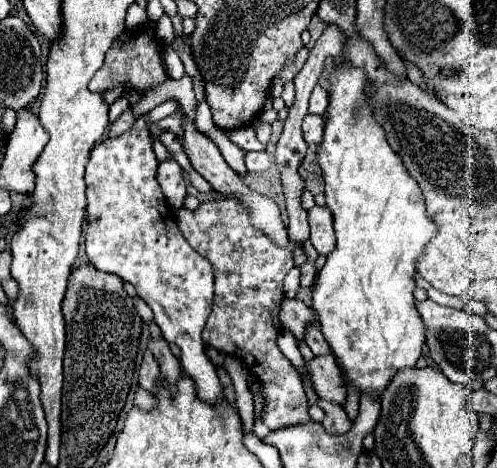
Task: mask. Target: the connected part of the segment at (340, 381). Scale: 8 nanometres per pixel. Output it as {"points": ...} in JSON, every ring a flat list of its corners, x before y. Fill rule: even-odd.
{"points":[[332,354,316,356,310,362,310,372,312,372,312,382,316,388,316,394,322,400,344,406,346,384,344,384,344,376,340,372,340,366,336,364,336,358]]}

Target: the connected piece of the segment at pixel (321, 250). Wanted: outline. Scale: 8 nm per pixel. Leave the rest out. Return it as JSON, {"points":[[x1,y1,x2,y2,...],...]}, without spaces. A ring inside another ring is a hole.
{"points":[[314,206,308,212,308,222,310,222,310,242,314,244,318,254,328,256,336,246,332,212,326,206]]}

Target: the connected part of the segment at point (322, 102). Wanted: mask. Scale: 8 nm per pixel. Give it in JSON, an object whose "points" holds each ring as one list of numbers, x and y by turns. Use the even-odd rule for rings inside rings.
{"points":[[316,86,312,90,312,96,310,96,310,112,312,114,324,114,326,106,328,106,328,94,322,86]]}

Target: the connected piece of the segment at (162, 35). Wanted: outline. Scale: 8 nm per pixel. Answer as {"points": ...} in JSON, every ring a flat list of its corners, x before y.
{"points":[[164,15,157,22,156,37,165,44,170,44,175,38,173,24,171,19]]}

